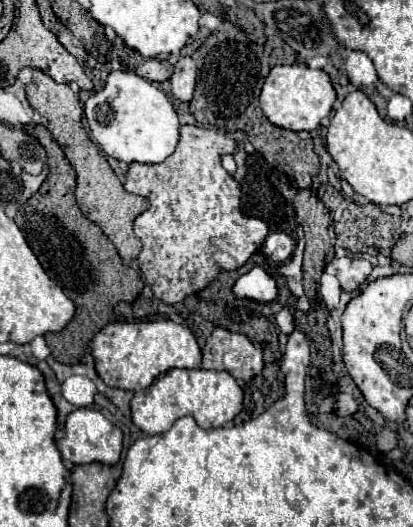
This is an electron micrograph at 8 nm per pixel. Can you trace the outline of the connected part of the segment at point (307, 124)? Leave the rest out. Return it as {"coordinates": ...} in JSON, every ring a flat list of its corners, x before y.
{"coordinates":[[277,65,269,71,261,95,259,107,263,115,277,127,289,131,313,131,319,127,321,119,329,115,335,103,335,89,331,79,321,69,311,69,307,65]]}

